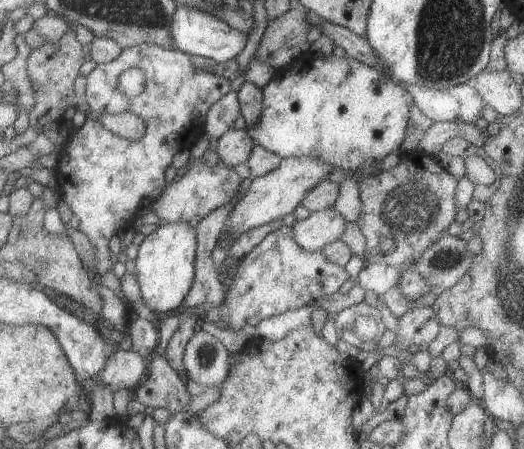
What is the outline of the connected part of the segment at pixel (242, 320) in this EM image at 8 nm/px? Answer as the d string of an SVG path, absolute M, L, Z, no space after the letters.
M282 225L241 258L224 303L212 307L202 322L212 321L217 327L233 331L245 328L247 324L256 327L266 318L321 302L337 293L347 280L352 278L345 267L331 262L322 250L305 250L297 242L294 226Z

